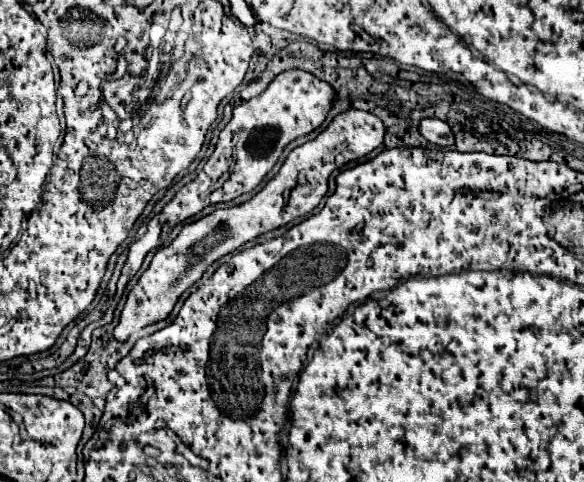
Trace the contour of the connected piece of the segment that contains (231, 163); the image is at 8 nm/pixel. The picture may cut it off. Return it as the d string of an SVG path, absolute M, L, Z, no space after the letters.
M288 69L280 73L266 87L266 91L234 107L234 115L230 123L222 129L216 149L206 161L204 169L198 173L198 177L192 183L186 183L156 217L150 219L146 235L130 247L128 261L122 269L122 291L126 283L138 273L146 253L164 245L164 235L168 235L172 227L196 215L208 205L216 205L220 201L232 201L244 193L250 193L254 187L258 187L264 175L278 161L282 149L292 139L306 135L322 125L322 121L326 119L326 113L332 107L334 97L336 93L326 81L300 69Z

